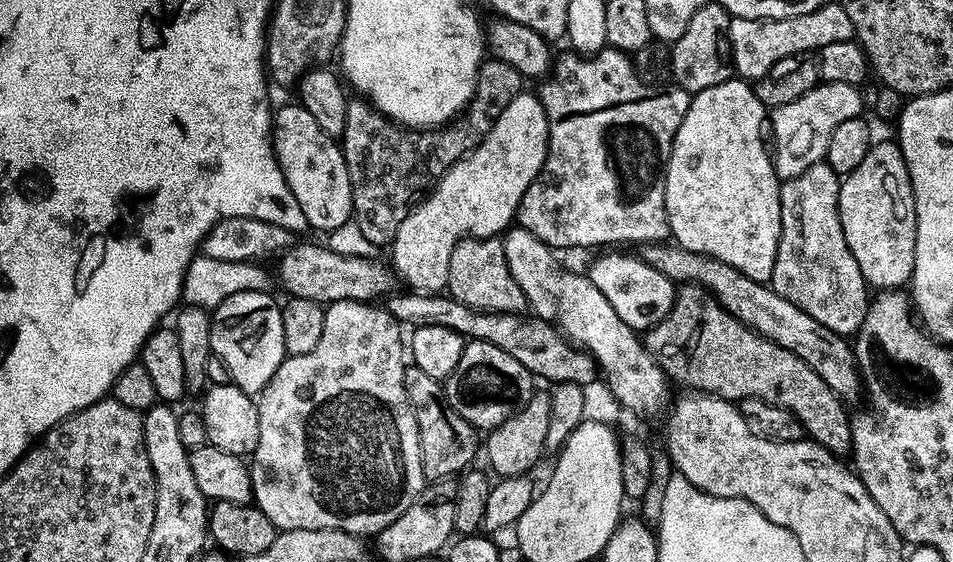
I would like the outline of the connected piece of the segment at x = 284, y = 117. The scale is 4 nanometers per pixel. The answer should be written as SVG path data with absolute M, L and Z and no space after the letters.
M299 103L284 104L277 112L275 109L272 116L272 153L276 155L286 186L290 186L290 194L298 198L298 206L302 208L302 214L306 214L309 229L332 232L352 220L352 187L341 145L333 137L325 134Z

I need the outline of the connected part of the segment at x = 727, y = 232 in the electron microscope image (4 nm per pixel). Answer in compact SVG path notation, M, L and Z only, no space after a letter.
M726 78L720 84L710 86L706 90L695 93L688 101L688 109L672 139L672 147L667 149L666 163L662 168L662 187L664 190L664 209L668 215L668 231L677 245L691 252L714 258L720 264L730 266L741 272L746 278L757 282L768 282L772 278L772 267L776 261L776 247L780 237L780 184L772 169L772 159L766 140L760 137L760 131L766 128L766 109L756 97L753 85L747 80Z

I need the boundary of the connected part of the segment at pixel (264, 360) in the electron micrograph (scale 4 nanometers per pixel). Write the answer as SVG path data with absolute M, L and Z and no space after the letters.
M245 292L231 296L211 313L213 357L224 363L227 379L249 394L260 393L286 358L282 342L281 305L268 295Z

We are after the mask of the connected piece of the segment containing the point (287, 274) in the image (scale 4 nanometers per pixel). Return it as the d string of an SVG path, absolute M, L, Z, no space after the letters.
M300 244L281 258L280 284L289 292L289 297L309 300L321 306L343 300L376 302L380 295L383 297L393 291L394 272L387 263L384 264L368 256L343 256L316 244Z

